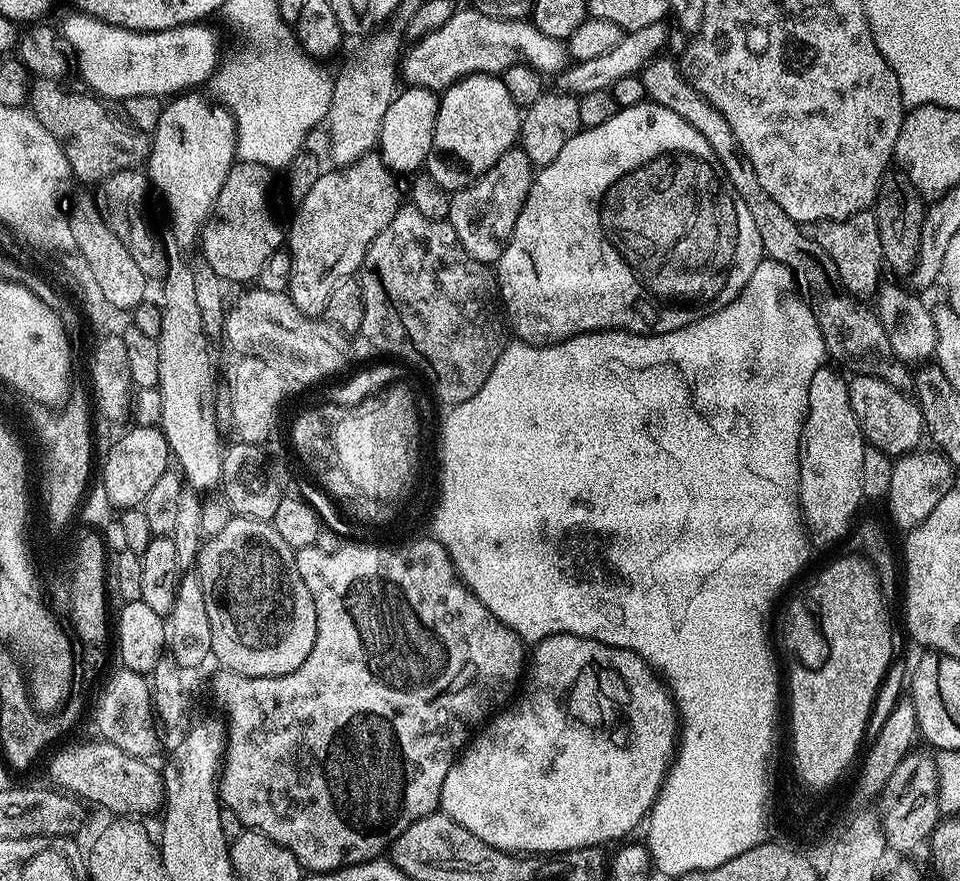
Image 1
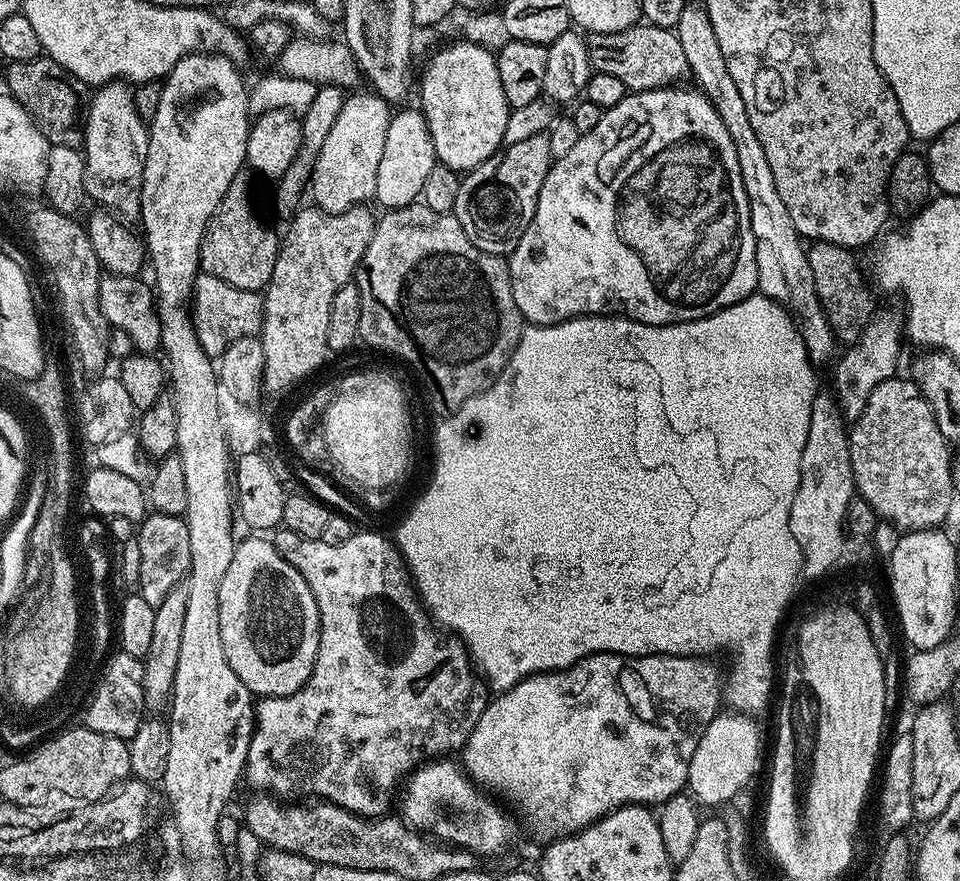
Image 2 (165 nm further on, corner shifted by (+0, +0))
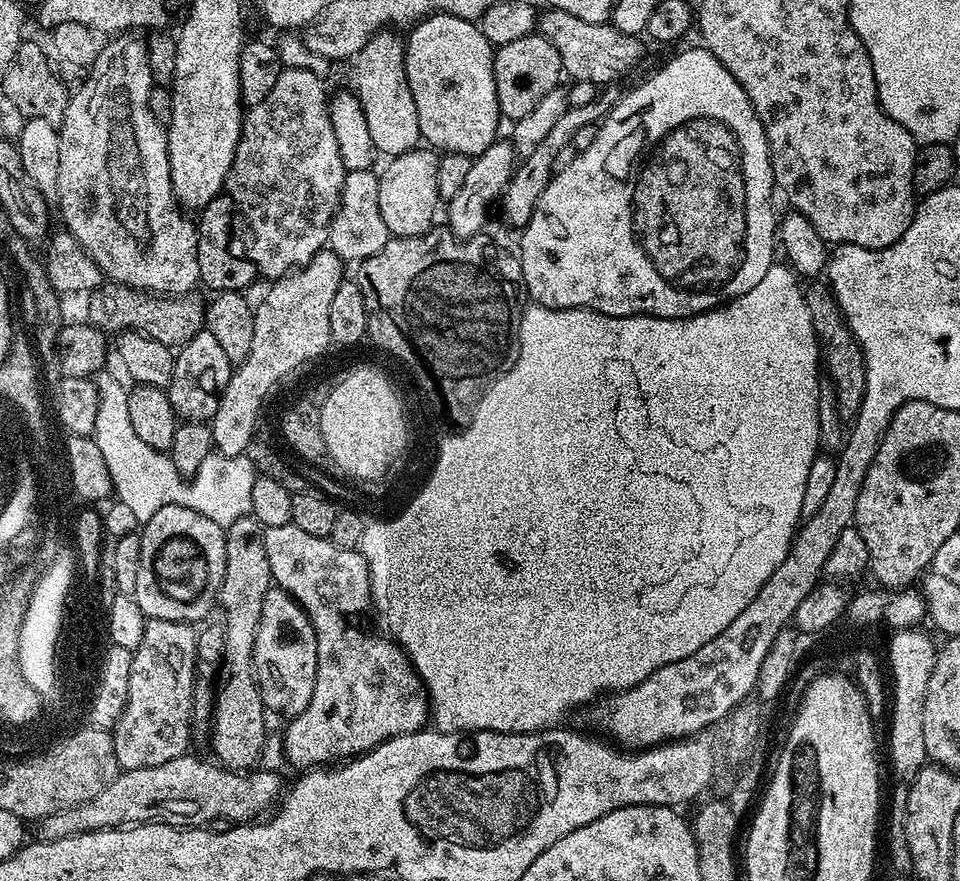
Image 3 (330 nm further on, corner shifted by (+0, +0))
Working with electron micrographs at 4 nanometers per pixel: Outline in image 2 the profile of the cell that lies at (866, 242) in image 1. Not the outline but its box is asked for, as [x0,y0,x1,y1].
[807,240,874,346]

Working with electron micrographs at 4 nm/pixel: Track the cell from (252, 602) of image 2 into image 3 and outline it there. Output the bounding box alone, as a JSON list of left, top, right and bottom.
[252,592,318,718]

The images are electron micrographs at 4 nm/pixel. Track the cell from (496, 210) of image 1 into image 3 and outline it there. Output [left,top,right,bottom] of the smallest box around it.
[498,86,618,230]

